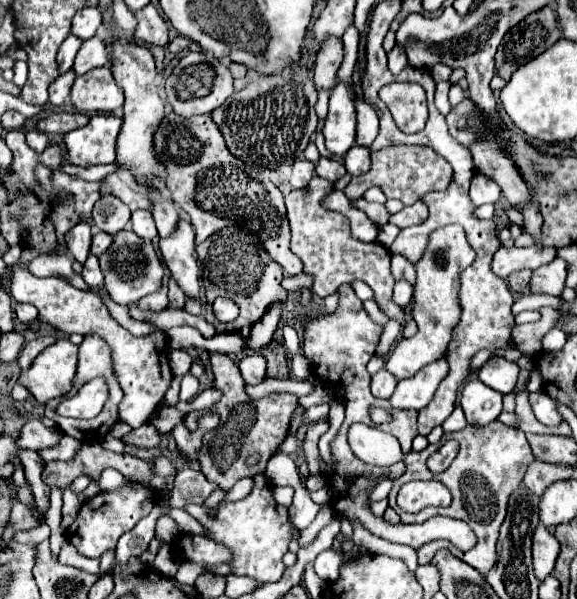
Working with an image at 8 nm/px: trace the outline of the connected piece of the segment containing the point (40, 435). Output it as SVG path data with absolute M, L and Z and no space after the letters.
M31 419L23 429L21 429L21 437L19 437L19 447L23 449L33 449L39 451L43 447L53 447L59 443L59 439L63 437L61 429L45 429L45 425L37 419Z

